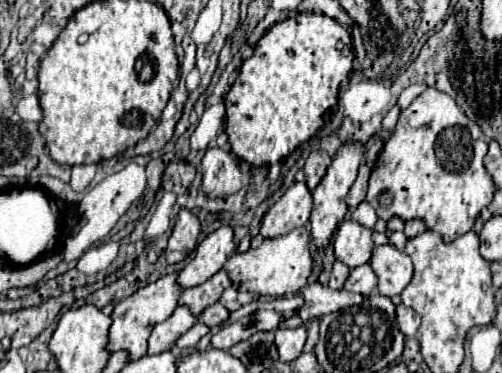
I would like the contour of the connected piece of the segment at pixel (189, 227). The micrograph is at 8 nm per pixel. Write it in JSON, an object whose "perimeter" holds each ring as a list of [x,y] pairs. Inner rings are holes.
{"perimeter":[[[180,209],[176,223],[174,223],[174,229],[172,229],[172,235],[170,235],[168,245],[166,245],[166,251],[164,251],[166,261],[180,263],[182,259],[186,259],[196,247],[198,233],[200,233],[198,217],[188,209]]]}

